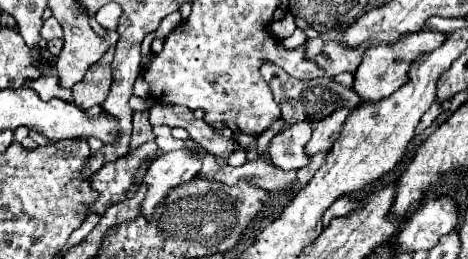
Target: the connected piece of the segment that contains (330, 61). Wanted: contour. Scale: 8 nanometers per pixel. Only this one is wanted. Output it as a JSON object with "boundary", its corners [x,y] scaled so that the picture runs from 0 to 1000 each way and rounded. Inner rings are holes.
{"boundary":[[[709,154],[688,185],[688,201],[671,232],[697,270],[701,293],[714,293],[726,278],[761,278],[778,201],[782,193],[735,193],[726,162]]]}

